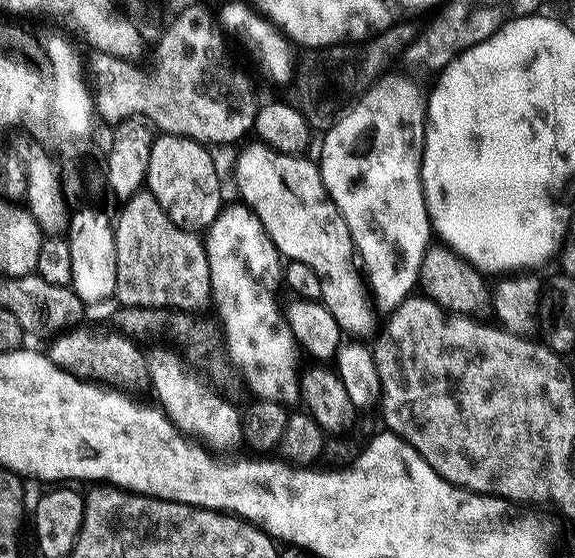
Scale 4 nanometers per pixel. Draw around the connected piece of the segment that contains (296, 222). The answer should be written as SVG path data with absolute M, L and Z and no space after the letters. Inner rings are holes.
M255 144L246 146L236 157L236 185L240 188L239 200L247 205L262 223L262 227L276 244L276 250L280 252L281 258L306 263L306 267L316 272L322 283L322 304L332 312L345 334L368 333L372 328L375 330L377 314L374 312L365 278L358 268L356 247L352 244L346 219L342 219L338 207L328 198L328 192L322 183L319 164L315 160L307 161L307 156L304 155L279 153L269 145Z

